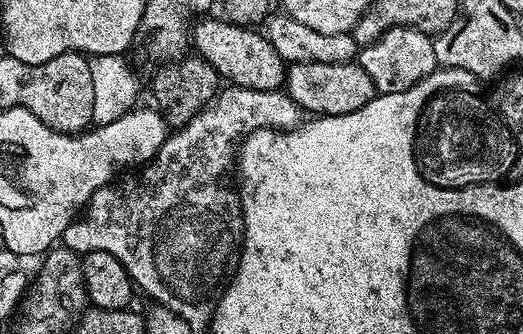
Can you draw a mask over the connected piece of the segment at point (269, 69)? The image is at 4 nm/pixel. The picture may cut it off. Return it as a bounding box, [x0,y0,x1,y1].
[191,17,284,91]

